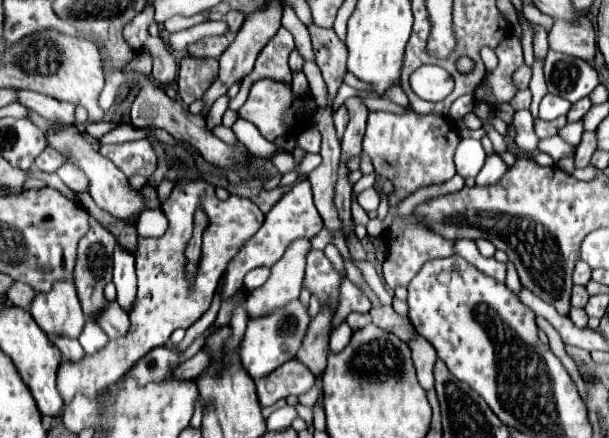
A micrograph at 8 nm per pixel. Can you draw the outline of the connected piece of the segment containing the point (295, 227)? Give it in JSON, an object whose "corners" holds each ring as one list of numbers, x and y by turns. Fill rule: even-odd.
{"corners":[[303,178,271,208,271,212,265,216,265,222,259,228,259,232,229,262,227,272,225,272,223,298,229,298,229,296,235,294,235,290,243,288,243,278,245,278,245,274,249,270,253,270,257,266,267,266,267,268,273,266,283,256,287,244,291,244,297,238,313,238,315,234,321,232,321,228,323,228,323,220,319,218,319,212,315,210,313,194,311,194,311,184,307,182,307,178]]}

